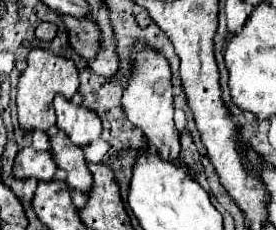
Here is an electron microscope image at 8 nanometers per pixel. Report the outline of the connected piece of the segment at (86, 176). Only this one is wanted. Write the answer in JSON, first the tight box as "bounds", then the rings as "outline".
{"bounds":[51,131,93,195],"outline":[[[55,131],[51,135],[51,149],[53,149],[53,161],[57,163],[57,167],[67,173],[67,185],[87,195],[91,191],[93,177],[85,163],[83,149],[73,145],[69,137],[65,137],[65,133],[61,131]]]}

